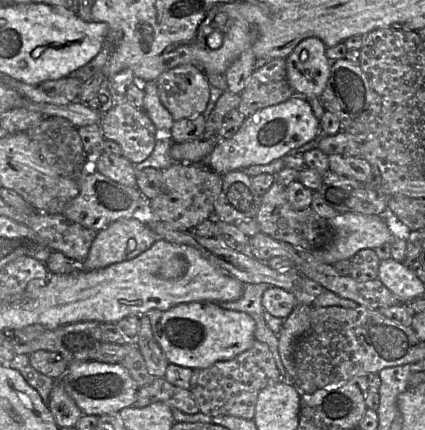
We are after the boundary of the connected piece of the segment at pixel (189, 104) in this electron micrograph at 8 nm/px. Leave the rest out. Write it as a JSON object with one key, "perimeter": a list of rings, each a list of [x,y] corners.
{"perimeter":[[[194,65],[165,71],[155,83],[159,99],[174,121],[203,115],[210,99],[210,83]]]}

